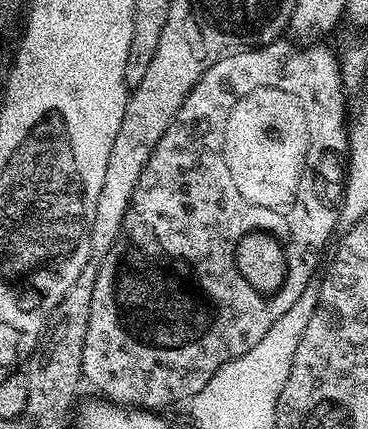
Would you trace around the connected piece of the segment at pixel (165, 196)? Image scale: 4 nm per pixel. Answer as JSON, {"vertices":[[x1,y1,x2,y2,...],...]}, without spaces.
{"vertices":[[279,38,273,40,270,44,265,44,263,48,244,48,229,54,223,54,204,73,200,78,200,82,196,82,196,86,190,91,188,98,184,98,184,106,180,106,176,118,172,118,168,130,164,130,160,142,156,142,156,150,152,150,152,154,148,158,148,166,144,166,144,170,140,174,140,180,136,182,136,190,130,199,128,212,124,214,124,222,120,226,120,234,116,238,112,250,108,250,108,254,96,274,96,282,92,290,92,310,88,314,88,334,84,334,82,379,87,385,91,384,98,391,95,393,99,397,109,400,111,404,121,404,123,408,141,408,147,412,158,412,163,410,162,408,170,408,173,404,180,403,181,400,183,402,193,400,196,394,200,394,200,390,204,390,204,386,208,386,208,382,214,378,216,370,220,366,240,358,240,354,248,354,248,350,252,350,252,346,256,346,256,342,260,342,260,338,264,338,264,334,268,334,272,322,276,322,276,318,280,318,280,314,285,314,294,305,296,298,300,298,300,294,304,294,304,290,311,287,313,280,310,279,313,278,314,271,316,271,315,276,319,271,318,259,321,258,322,251,325,250,326,243,329,242,334,228,337,229,339,227,338,209,341,205,344,191,344,164,343,161,338,161,338,152,345,153,348,148,348,118,346,120,346,97,348,96,342,85,340,60,336,52,334,56,333,50,325,48,322,42,314,42,309,46,294,44,289,44,286,38]]}

